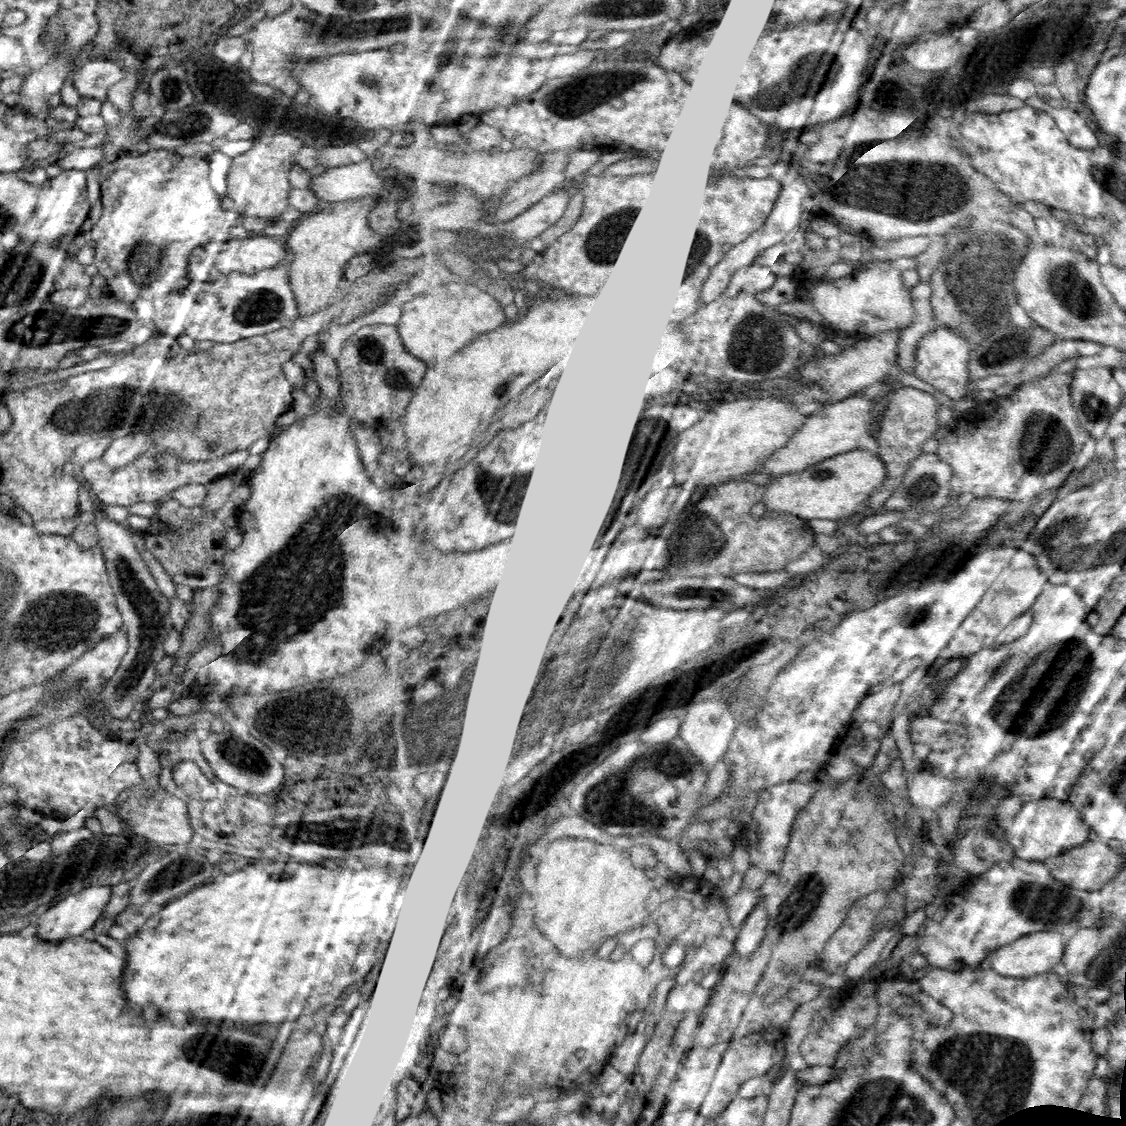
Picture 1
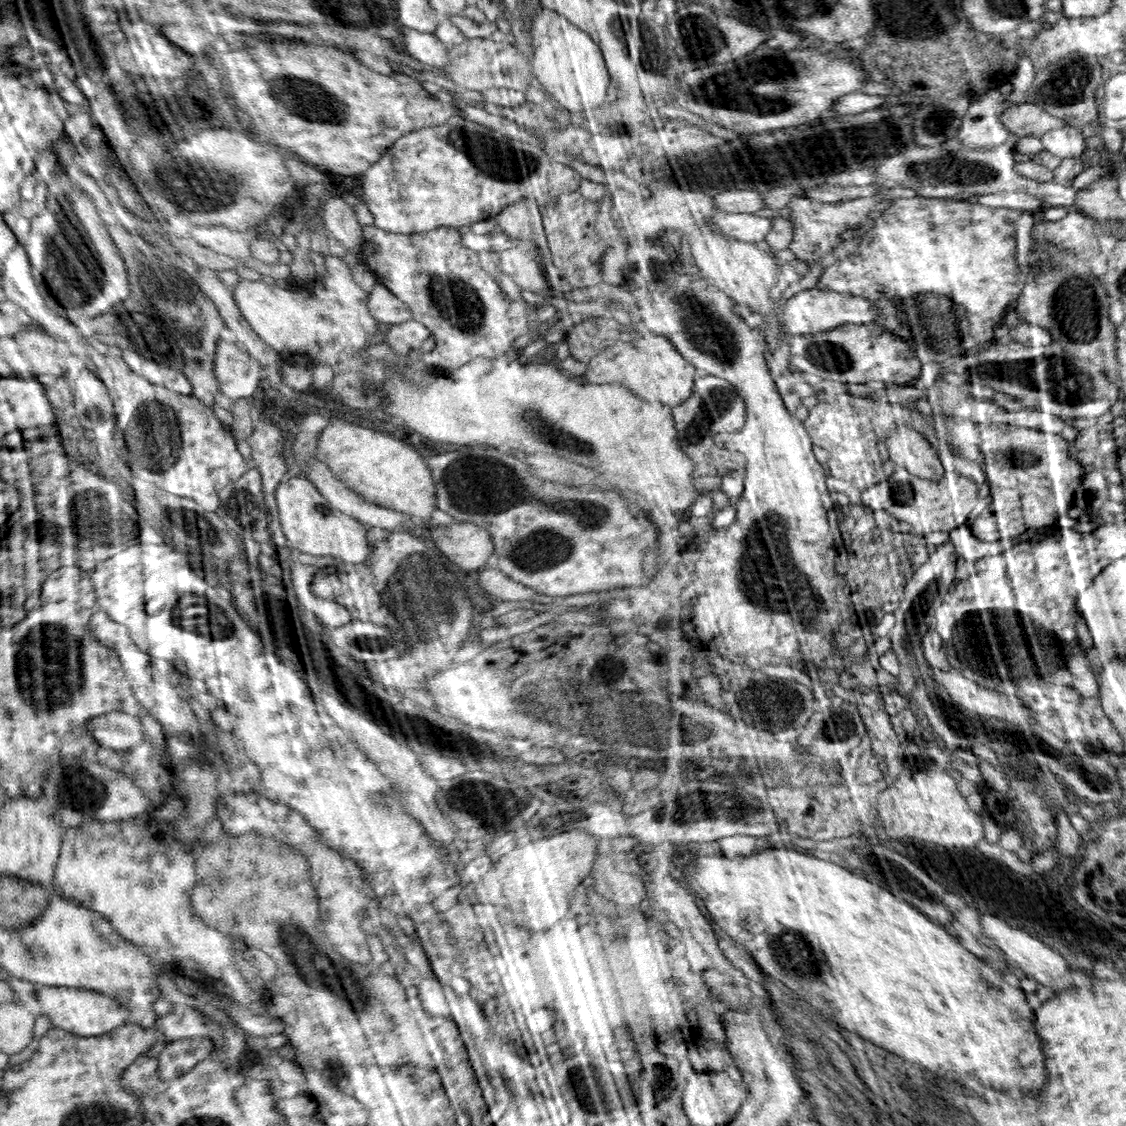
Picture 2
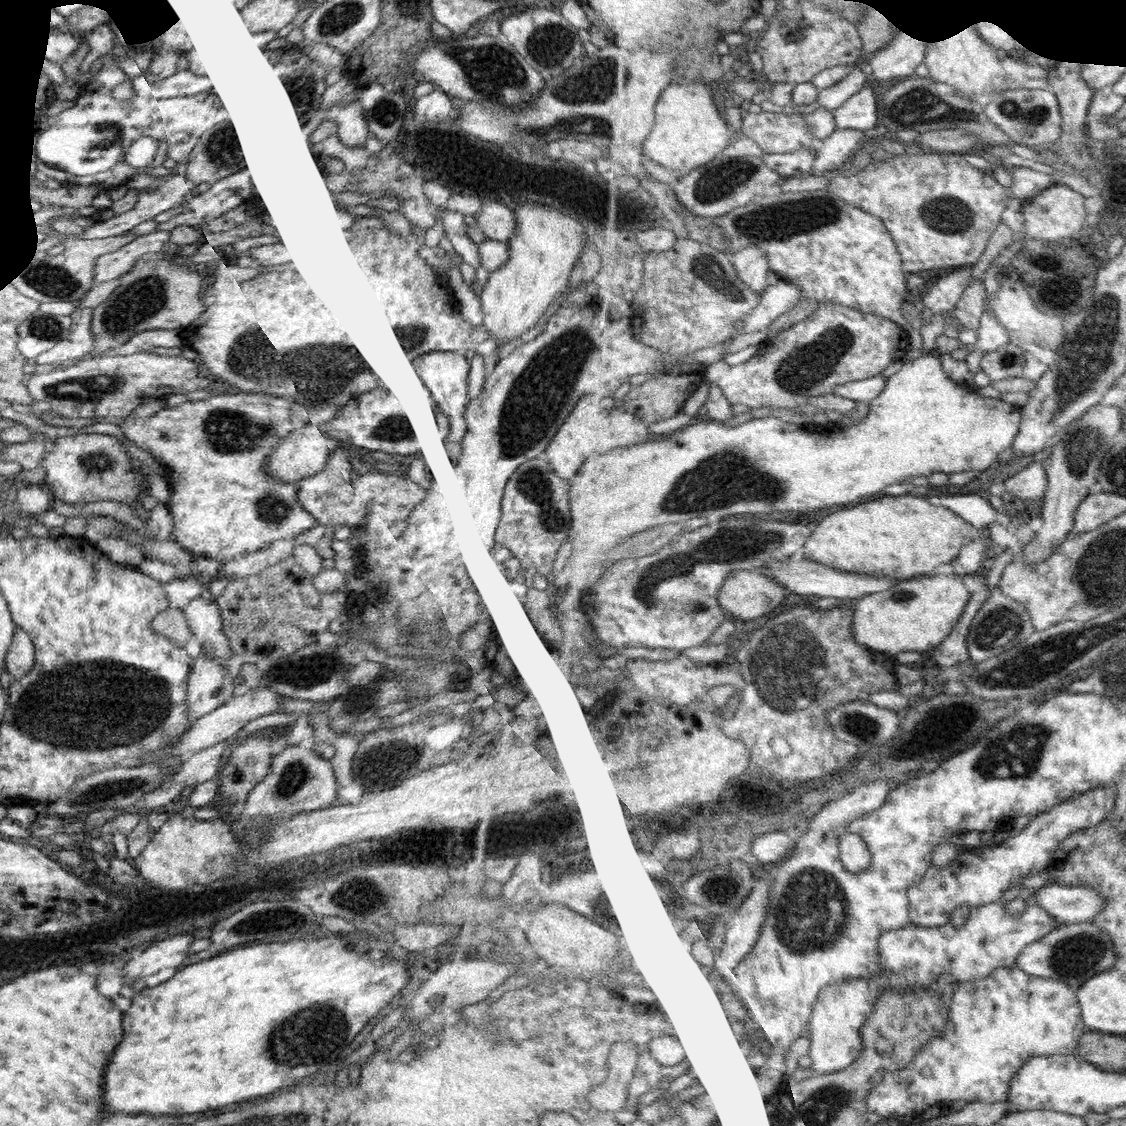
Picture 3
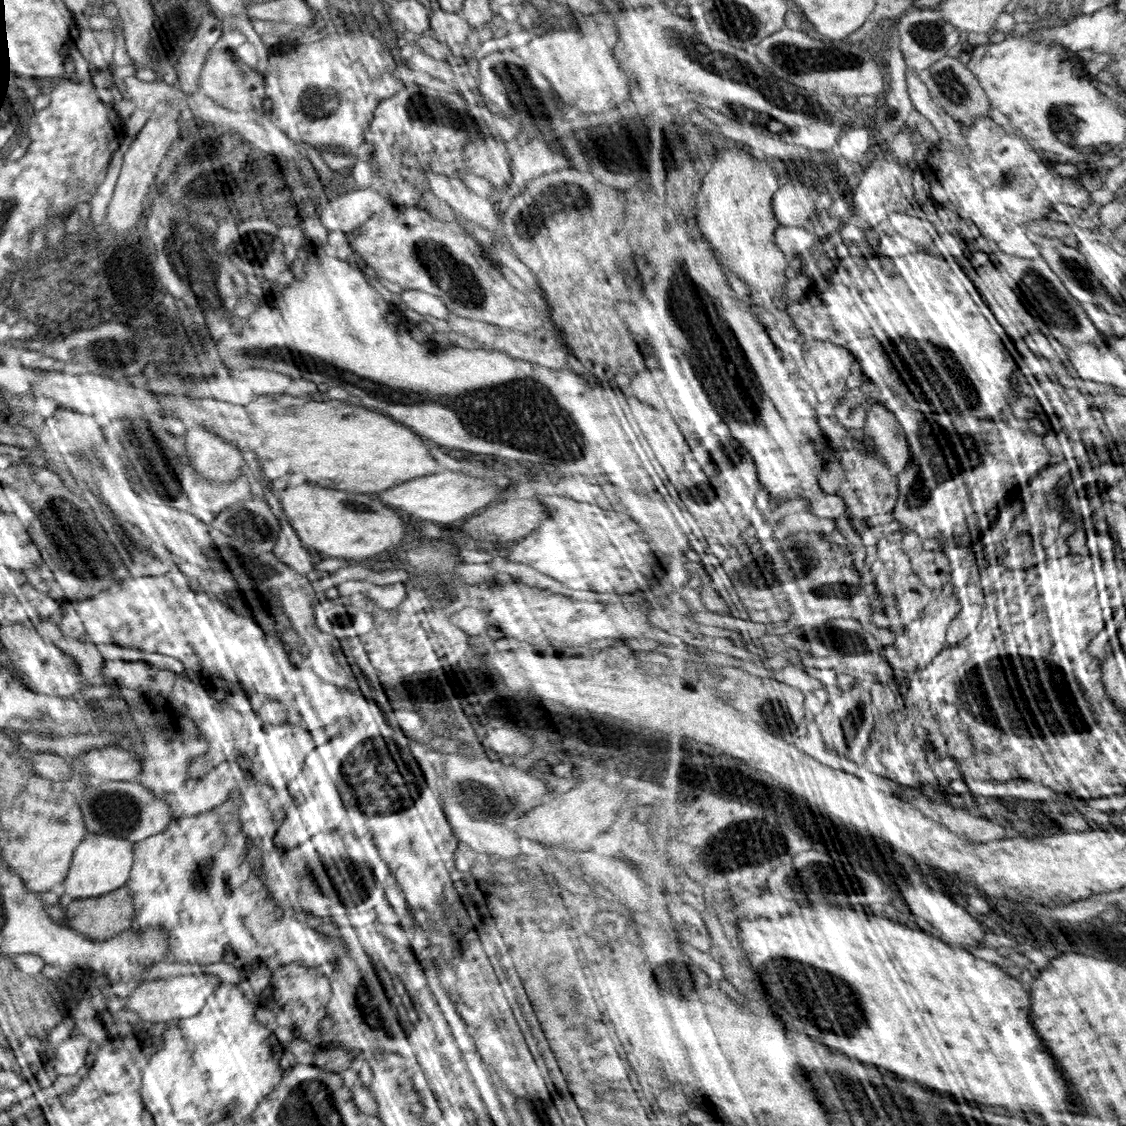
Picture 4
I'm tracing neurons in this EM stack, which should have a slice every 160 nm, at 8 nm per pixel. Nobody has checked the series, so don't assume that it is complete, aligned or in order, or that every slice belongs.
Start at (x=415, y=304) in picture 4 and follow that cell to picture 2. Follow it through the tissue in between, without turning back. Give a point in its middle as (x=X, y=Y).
(x=385, y=309)

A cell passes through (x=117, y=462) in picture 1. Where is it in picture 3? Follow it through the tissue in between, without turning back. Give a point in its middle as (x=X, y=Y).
(x=297, y=457)

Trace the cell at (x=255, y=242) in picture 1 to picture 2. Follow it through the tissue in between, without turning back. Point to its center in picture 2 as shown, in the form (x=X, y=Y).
(x=814, y=310)

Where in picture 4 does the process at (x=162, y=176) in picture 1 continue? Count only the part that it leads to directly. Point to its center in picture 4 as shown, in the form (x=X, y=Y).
(x=924, y=328)

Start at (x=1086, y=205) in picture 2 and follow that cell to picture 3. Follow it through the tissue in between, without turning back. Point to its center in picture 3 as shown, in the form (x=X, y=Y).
(x=58, y=278)

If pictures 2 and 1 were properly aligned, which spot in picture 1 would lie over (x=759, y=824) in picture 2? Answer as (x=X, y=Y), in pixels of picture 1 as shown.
(x=322, y=848)

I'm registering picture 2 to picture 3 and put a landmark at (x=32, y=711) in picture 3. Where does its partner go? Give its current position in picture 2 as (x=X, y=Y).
(x=1071, y=659)

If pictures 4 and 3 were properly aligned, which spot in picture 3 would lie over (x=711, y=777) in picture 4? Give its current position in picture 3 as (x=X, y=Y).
(x=439, y=845)

